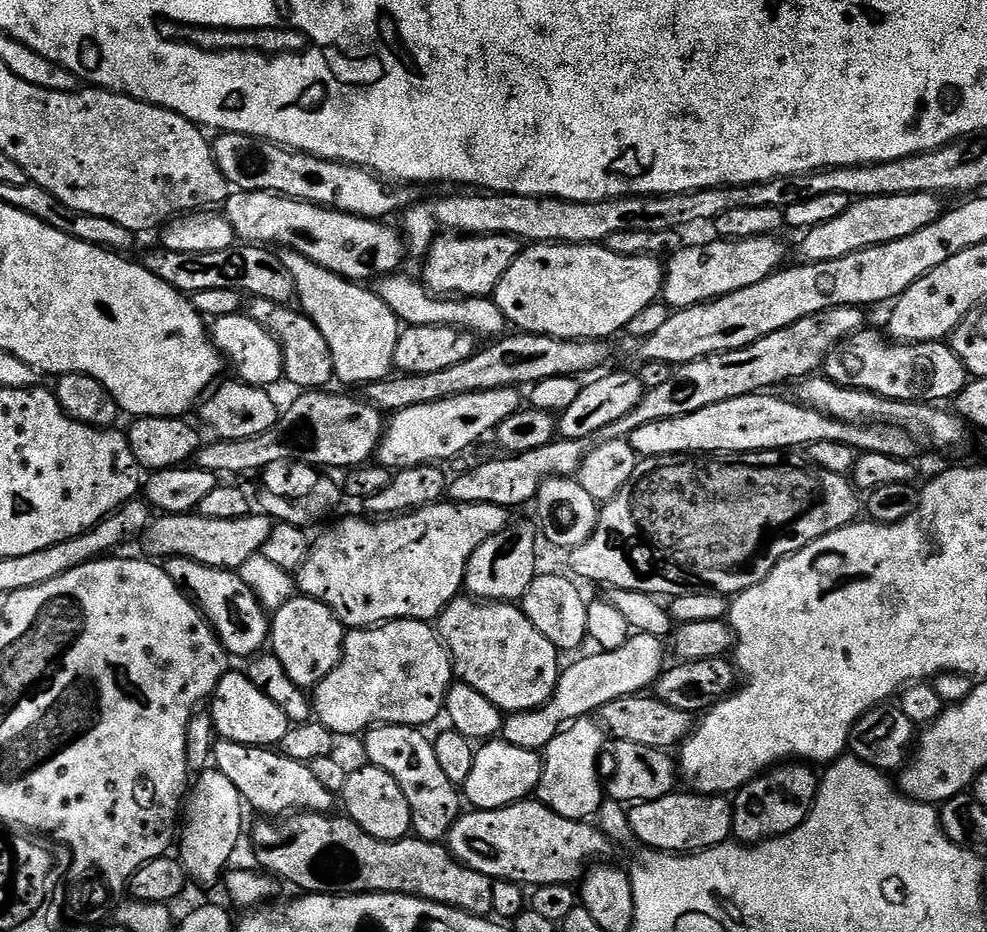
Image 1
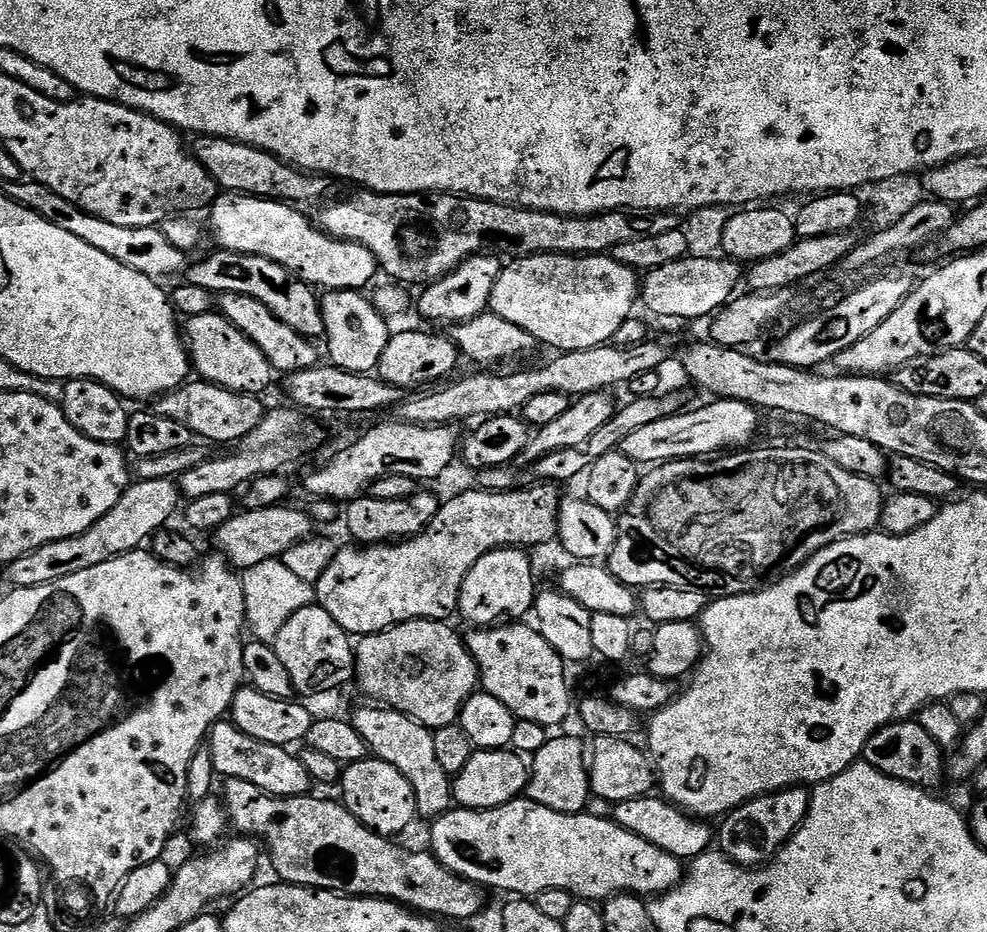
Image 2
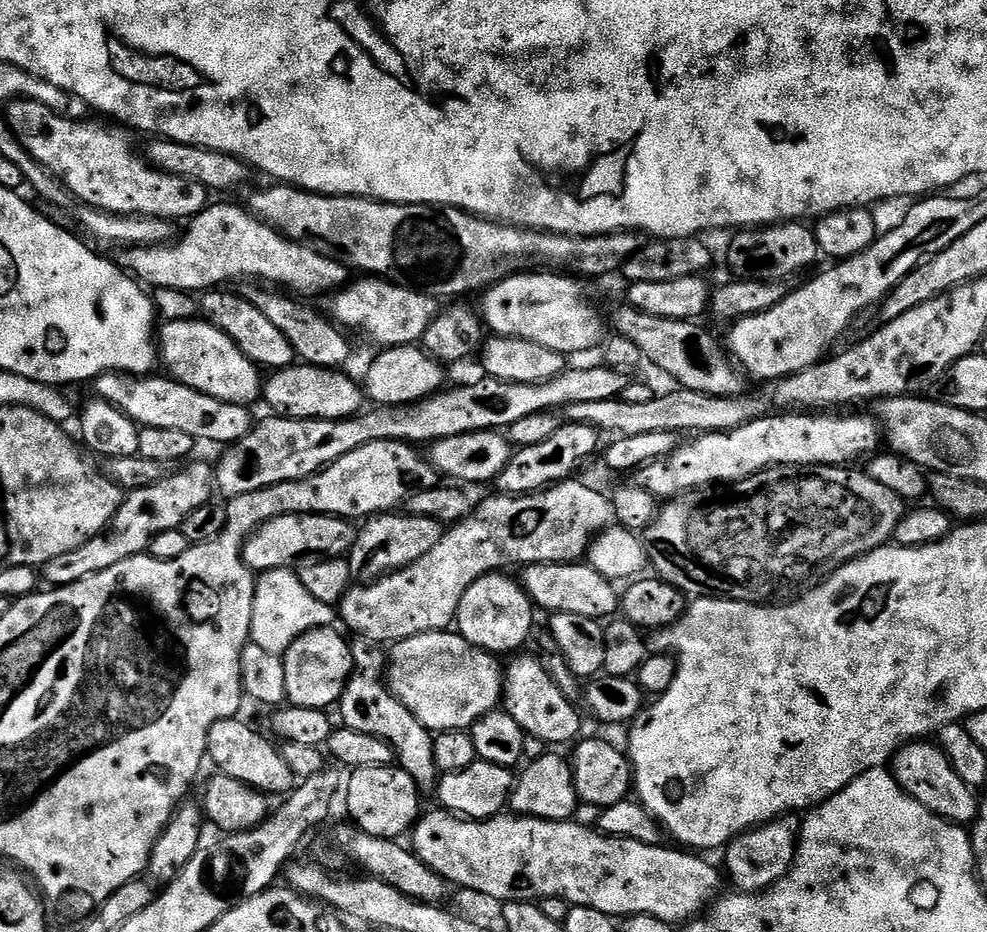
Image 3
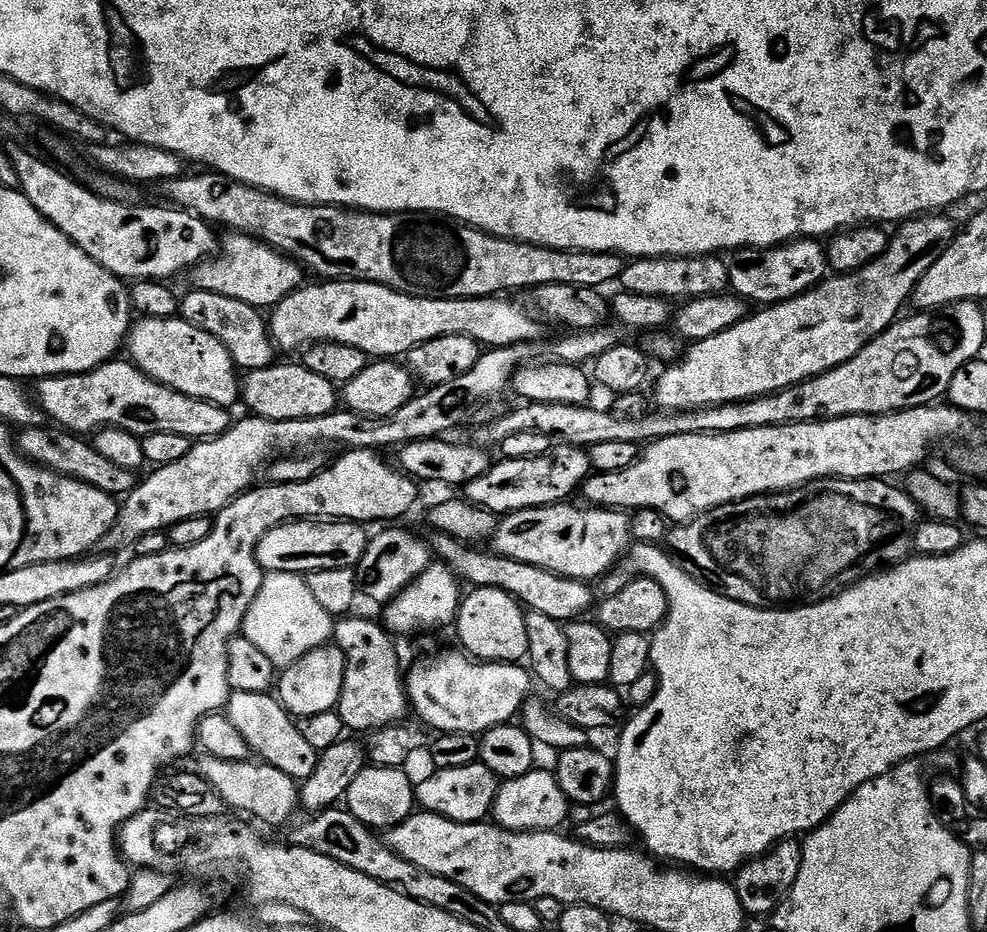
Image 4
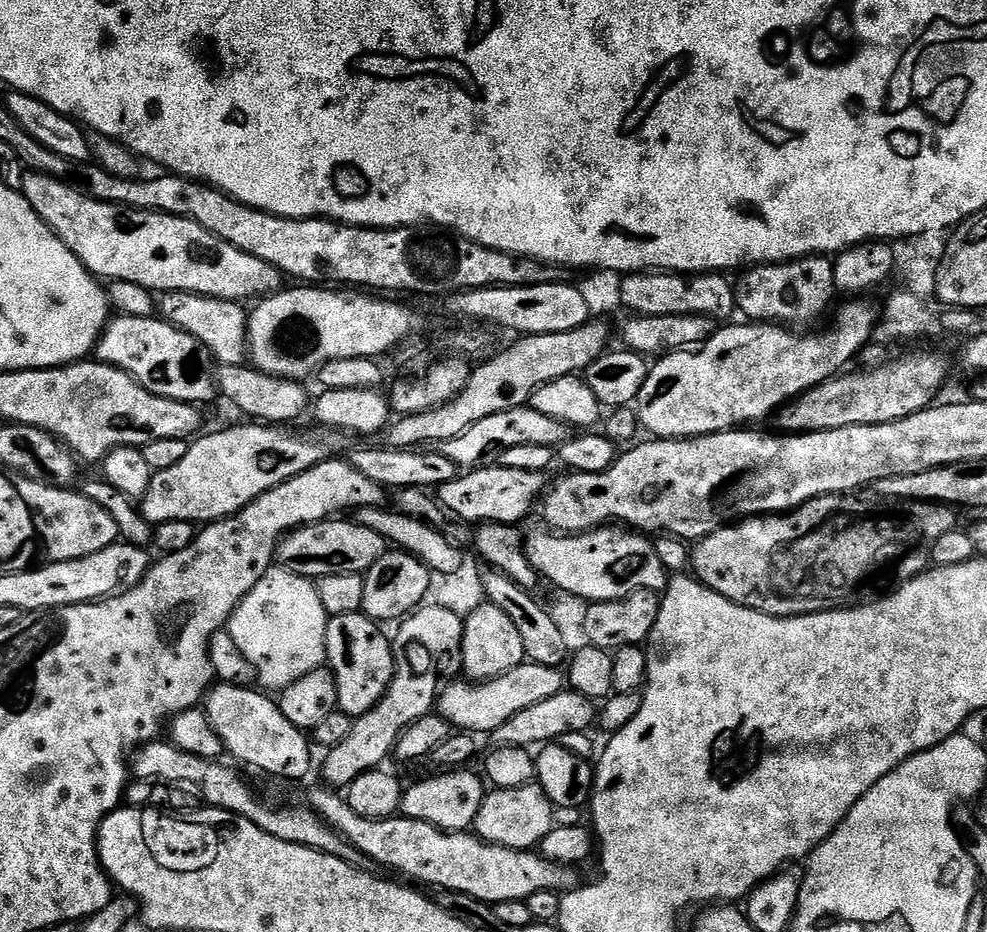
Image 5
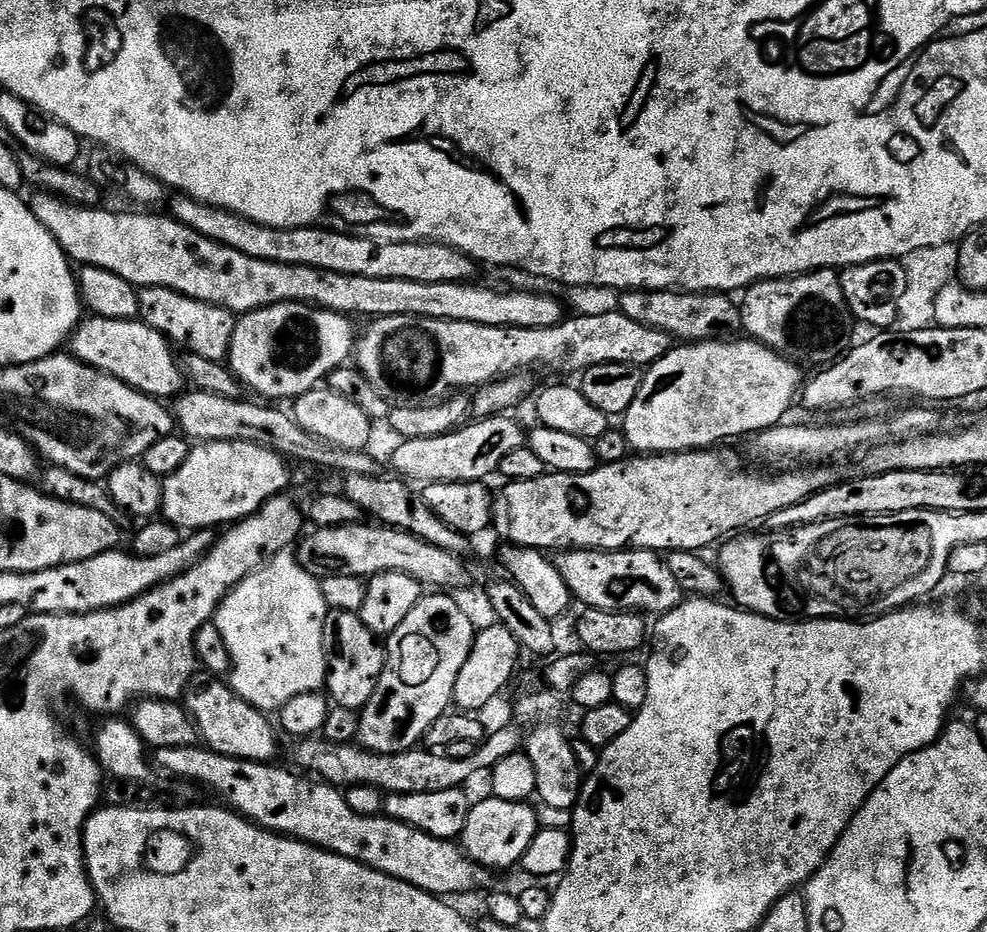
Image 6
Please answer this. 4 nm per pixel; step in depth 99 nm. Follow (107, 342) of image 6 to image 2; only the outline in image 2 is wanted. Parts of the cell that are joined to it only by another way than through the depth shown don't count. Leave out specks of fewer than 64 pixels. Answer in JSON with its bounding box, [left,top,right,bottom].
[186,310,274,396]

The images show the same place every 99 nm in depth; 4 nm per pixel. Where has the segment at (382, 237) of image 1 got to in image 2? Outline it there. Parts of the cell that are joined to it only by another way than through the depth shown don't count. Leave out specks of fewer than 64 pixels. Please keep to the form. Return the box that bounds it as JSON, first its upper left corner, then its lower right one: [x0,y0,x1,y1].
[210,192,381,292]

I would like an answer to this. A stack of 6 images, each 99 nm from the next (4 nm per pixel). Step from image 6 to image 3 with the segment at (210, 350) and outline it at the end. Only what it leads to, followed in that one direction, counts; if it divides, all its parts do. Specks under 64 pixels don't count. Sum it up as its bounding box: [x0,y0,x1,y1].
[198,290,297,369]

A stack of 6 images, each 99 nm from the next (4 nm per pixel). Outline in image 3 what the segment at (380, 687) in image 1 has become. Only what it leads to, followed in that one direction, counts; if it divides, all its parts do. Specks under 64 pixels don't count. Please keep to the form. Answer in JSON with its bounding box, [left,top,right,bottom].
[386,630,504,732]

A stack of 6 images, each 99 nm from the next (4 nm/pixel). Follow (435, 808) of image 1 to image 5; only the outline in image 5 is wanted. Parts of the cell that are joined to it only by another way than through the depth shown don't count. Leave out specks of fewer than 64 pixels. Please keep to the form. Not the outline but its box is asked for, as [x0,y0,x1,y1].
[326,611,396,718]

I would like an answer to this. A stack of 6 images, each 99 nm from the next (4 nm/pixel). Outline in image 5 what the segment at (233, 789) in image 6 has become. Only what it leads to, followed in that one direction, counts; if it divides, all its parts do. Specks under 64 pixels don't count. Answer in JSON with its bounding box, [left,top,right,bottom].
[307,787,577,906]

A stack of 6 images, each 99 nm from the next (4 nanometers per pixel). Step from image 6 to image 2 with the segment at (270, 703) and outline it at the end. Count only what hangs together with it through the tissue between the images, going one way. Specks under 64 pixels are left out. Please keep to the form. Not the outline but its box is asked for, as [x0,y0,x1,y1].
[240,559,316,644]

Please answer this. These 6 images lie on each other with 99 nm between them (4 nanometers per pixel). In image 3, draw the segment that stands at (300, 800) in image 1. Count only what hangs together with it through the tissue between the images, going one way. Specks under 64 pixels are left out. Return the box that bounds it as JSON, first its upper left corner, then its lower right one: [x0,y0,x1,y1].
[208,718,298,794]

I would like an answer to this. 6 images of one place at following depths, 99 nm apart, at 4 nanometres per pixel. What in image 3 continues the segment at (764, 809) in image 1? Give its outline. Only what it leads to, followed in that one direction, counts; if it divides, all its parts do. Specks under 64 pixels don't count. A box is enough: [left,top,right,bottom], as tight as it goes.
[723,818,798,892]

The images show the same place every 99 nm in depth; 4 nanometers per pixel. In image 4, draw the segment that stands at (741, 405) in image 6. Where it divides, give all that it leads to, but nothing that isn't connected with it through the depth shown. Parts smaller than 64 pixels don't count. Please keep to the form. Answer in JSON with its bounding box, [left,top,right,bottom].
[655,214,958,413]

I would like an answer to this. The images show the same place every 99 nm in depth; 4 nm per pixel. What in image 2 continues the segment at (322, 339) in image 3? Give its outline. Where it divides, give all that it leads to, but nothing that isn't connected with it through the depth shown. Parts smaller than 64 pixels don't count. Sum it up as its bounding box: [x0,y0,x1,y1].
[186,250,324,342]

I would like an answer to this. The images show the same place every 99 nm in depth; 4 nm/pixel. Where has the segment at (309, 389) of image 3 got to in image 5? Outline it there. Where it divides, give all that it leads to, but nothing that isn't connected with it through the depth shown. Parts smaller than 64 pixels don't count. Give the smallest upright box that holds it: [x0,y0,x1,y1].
[215,363,310,426]

